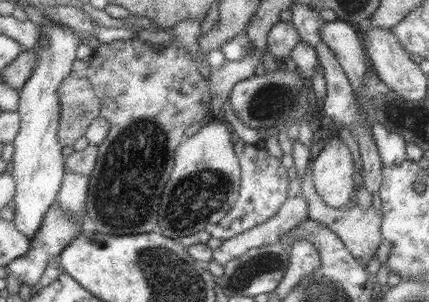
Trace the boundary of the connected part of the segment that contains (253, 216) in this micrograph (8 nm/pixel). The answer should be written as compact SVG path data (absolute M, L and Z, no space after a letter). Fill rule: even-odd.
M237 140L233 150L240 167L238 198L219 222L205 225L203 228L205 232L210 234L211 238L218 238L221 241L245 232L256 224L262 223L265 219L271 218L286 200L287 185L290 182L287 177L288 169L281 165L280 160L269 156L264 149L255 148L251 143L246 144Z

